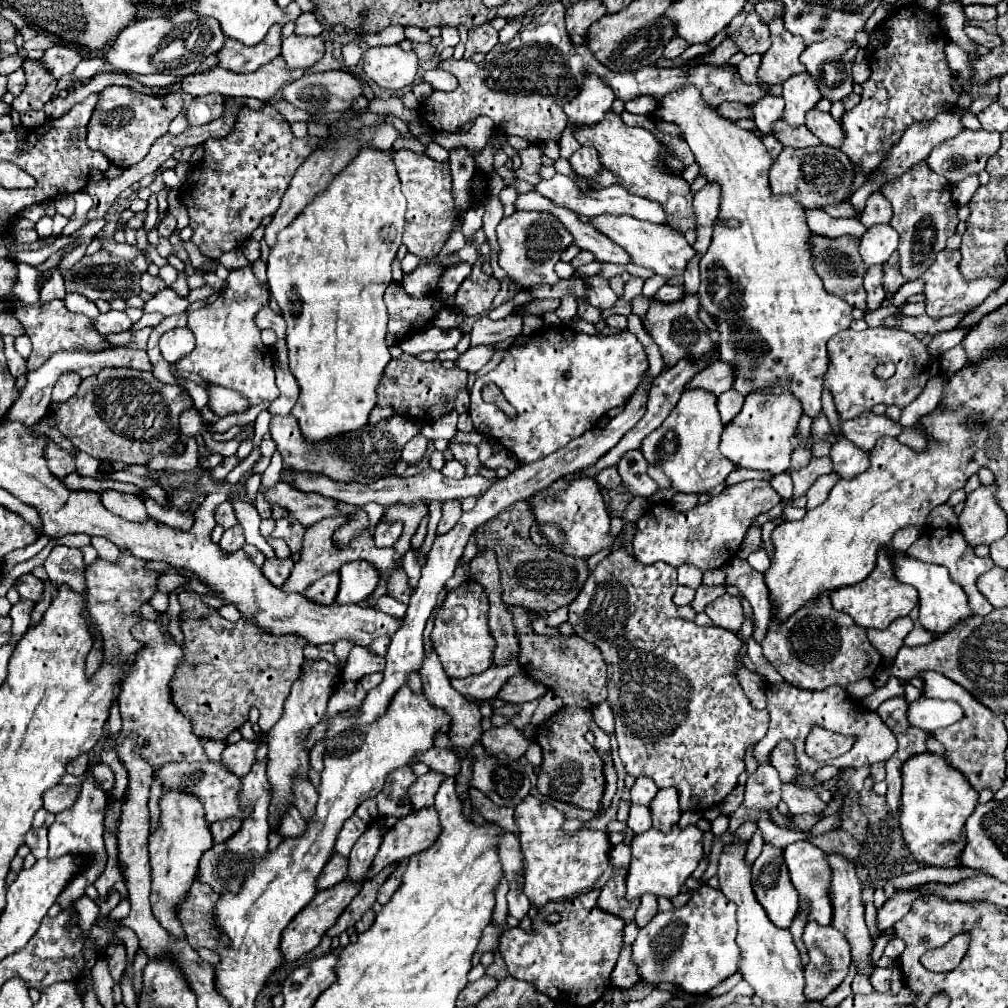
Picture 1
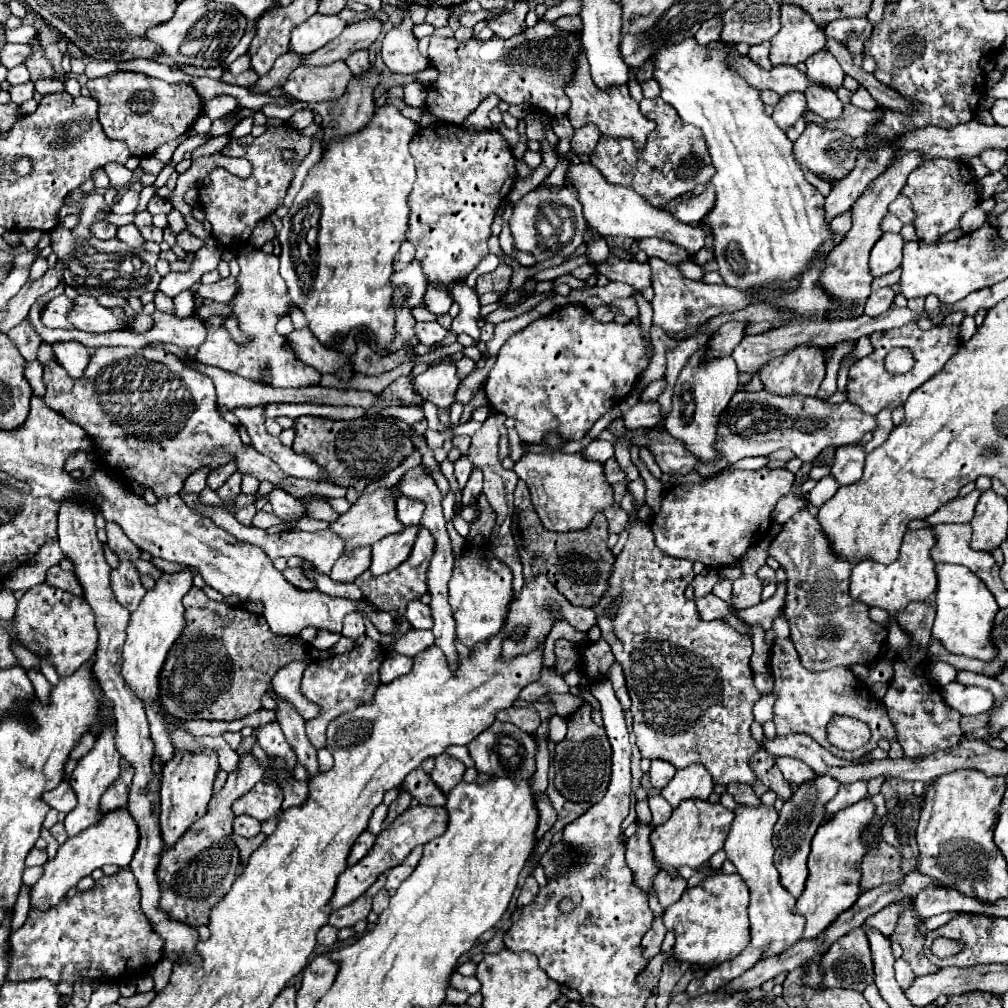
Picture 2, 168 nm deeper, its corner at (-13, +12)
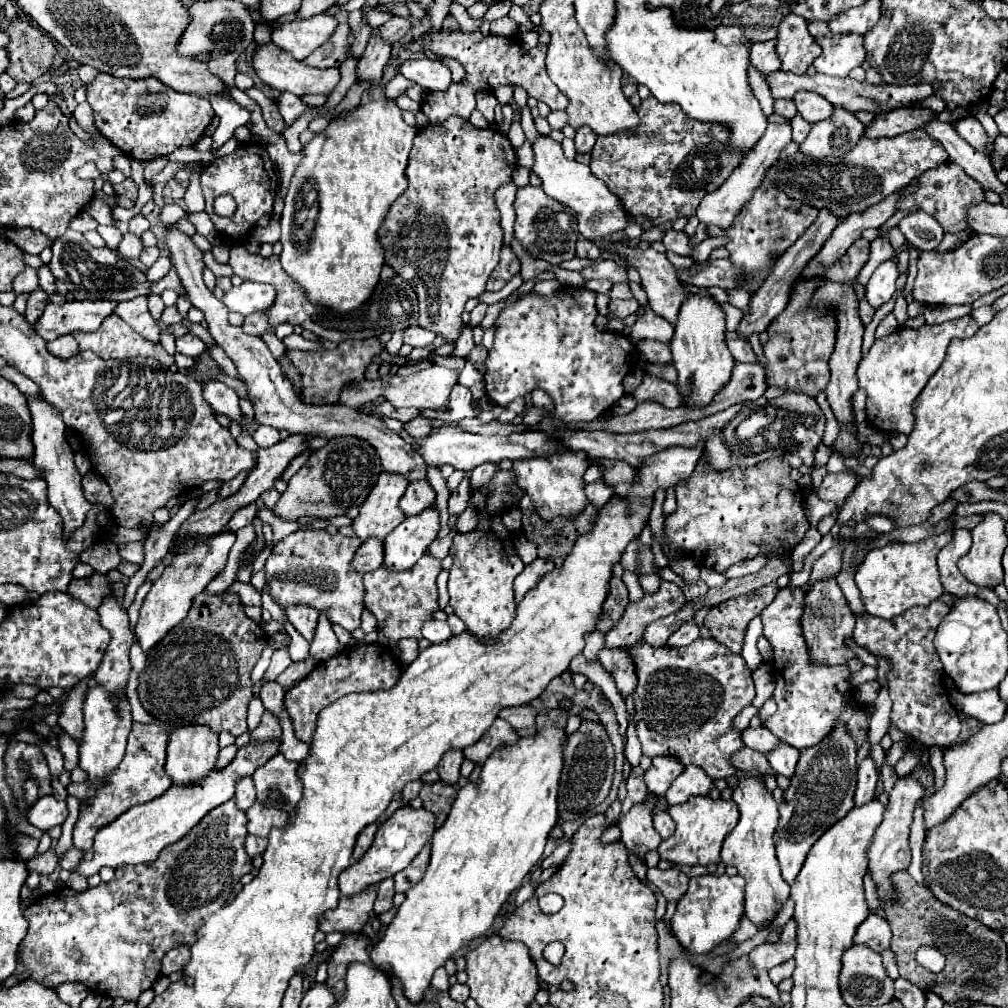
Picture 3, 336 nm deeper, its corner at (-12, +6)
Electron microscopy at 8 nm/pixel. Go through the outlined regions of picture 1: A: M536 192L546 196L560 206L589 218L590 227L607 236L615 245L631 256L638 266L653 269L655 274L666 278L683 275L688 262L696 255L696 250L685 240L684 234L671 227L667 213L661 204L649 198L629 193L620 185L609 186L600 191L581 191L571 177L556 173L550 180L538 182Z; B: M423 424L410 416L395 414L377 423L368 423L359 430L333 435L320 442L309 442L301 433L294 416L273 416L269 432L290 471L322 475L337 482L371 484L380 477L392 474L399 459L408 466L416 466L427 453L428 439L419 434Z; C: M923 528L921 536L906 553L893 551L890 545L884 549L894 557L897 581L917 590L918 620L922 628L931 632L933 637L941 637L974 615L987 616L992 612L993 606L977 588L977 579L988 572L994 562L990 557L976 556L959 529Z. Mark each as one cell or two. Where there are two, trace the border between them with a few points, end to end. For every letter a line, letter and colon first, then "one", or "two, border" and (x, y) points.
A: two, border (589, 218), (592, 215), (606, 212), (627, 214), (648, 222), (669, 225)
B: two, border (419, 435), (416, 434), (402, 448), (401, 458)
C: two, border (906, 552), (910, 557), (923, 562), (942, 565), (966, 595), (970, 610), (974, 614)

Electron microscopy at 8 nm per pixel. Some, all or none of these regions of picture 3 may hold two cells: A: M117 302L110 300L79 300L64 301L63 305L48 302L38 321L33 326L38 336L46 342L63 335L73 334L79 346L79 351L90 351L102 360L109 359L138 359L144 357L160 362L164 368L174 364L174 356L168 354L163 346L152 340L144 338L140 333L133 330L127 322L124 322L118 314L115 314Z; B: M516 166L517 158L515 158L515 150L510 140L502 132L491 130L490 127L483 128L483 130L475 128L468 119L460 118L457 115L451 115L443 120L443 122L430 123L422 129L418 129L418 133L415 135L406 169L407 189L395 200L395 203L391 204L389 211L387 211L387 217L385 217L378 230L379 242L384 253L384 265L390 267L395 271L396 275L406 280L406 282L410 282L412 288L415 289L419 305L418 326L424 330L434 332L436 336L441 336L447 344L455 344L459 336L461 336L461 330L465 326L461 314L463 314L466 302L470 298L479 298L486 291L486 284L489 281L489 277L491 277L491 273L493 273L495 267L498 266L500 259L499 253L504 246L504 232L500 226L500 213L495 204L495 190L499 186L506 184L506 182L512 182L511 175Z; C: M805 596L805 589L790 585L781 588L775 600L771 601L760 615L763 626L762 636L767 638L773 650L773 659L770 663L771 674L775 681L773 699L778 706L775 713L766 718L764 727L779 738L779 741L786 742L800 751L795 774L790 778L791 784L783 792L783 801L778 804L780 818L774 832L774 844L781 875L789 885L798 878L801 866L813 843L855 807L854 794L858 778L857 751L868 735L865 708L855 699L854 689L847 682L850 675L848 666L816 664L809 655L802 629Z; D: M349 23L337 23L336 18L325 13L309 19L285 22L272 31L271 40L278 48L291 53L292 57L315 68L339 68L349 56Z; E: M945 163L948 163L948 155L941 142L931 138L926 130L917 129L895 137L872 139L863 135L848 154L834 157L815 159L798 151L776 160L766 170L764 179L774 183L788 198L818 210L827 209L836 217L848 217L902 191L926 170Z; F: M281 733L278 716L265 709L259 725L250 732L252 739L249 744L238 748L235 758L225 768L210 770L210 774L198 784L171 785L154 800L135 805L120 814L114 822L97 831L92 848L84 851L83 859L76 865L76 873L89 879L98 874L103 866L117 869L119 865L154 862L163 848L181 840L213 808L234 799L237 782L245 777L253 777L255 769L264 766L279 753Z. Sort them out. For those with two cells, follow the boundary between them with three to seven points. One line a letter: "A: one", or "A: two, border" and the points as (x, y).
A: two, border (113, 313), (93, 331), (76, 331), (73, 334)
B: one
C: two, border (858, 746), (843, 723), (839, 721), (821, 741), (808, 745), (800, 751)
D: two, border (338, 24), (328, 38), (302, 61)
E: one
F: two, border (251, 739), (266, 740), (275, 738), (278, 740)

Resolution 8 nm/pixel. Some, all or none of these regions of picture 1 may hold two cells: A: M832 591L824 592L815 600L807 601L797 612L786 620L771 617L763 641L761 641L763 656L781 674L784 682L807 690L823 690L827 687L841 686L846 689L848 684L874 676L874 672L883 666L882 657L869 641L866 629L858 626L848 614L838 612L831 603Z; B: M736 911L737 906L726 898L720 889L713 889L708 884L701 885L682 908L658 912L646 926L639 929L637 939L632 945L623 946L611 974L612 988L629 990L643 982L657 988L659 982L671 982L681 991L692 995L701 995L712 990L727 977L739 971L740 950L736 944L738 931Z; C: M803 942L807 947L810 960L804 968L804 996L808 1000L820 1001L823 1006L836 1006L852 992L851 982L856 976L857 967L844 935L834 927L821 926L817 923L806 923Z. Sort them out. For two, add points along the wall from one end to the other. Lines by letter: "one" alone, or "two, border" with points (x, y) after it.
A: one
B: two, border (632, 945), (631, 957), (643, 981)
C: two, border (852, 960), (839, 985), (821, 1001)

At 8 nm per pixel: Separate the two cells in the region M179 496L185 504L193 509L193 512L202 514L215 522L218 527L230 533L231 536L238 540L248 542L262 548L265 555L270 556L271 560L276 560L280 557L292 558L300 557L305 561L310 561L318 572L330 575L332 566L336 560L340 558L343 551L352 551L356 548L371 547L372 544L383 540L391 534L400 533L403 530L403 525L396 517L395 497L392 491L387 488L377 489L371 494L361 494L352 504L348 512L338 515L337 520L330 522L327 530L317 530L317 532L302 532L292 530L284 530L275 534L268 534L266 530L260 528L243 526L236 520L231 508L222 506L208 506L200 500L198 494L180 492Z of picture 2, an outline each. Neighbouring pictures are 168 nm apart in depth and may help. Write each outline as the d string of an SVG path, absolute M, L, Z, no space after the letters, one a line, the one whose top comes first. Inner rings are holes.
M387 488L377 489L371 494L361 494L348 512L338 515L337 520L330 522L328 529L344 542L344 551L371 547L378 540L383 540L403 530L403 525L396 517L395 499L392 491Z
M180 492L179 496L181 496L181 499L188 507L193 509L193 512L210 518L210 520L215 522L218 527L224 529L224 531L228 532L228 534L230 533L231 536L234 536L234 538L262 548L265 555L270 556L271 560L276 560L280 557L288 559L297 556L314 564L318 572L330 575L332 566L334 566L336 560L340 558L340 555L344 551L344 542L339 538L339 536L332 533L330 529L317 530L317 532L302 532L291 529L275 534L268 534L266 530L261 530L256 527L247 528L247 526L240 524L240 522L236 520L231 508L227 508L225 506L208 506L208 504L204 504L204 502L200 500L200 496L198 494L186 494L186 492Z

